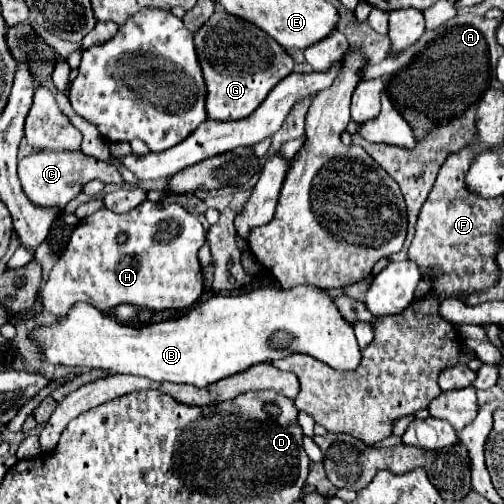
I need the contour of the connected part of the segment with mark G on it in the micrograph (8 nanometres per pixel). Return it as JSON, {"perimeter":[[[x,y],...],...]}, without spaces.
{"perimeter":[[[222,10],[214,12],[208,22],[194,34],[198,60],[206,82],[206,114],[210,120],[242,120],[248,118],[268,96],[268,92],[286,78],[294,60],[286,50],[280,50],[268,34],[258,26],[244,22]]]}

